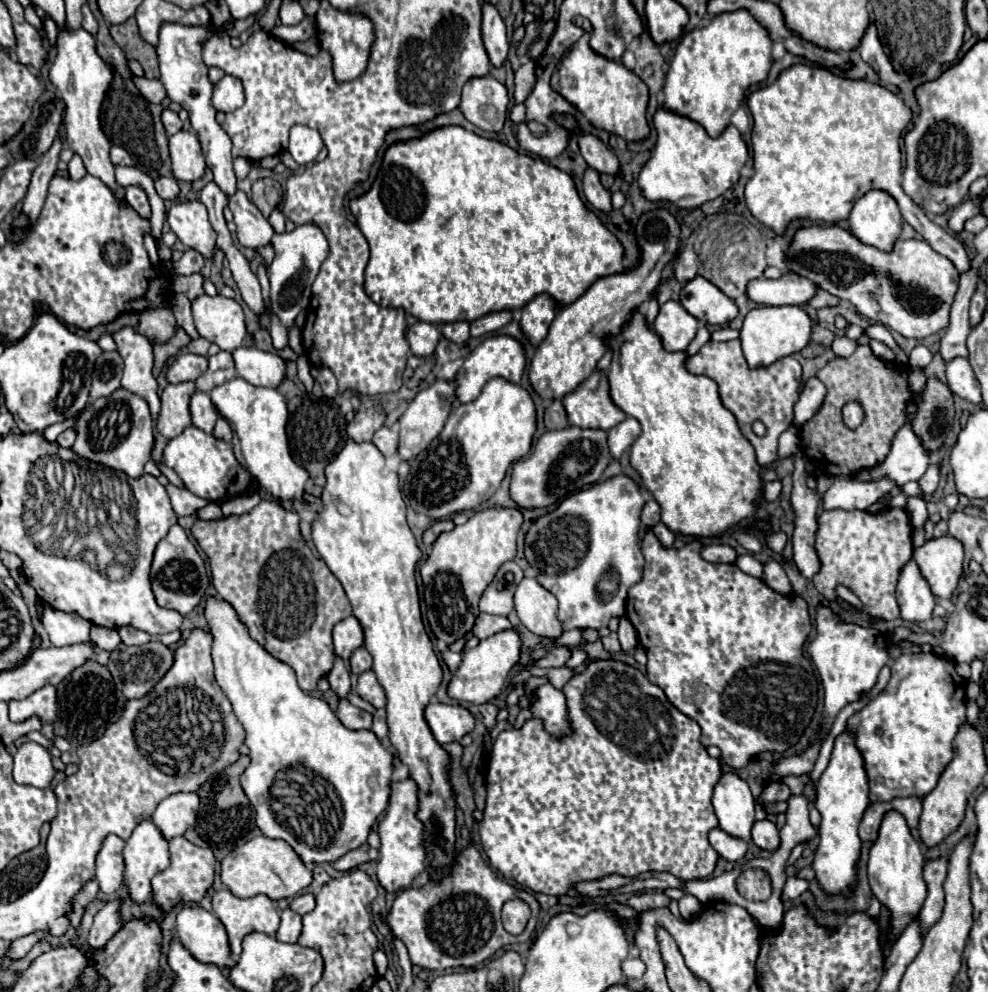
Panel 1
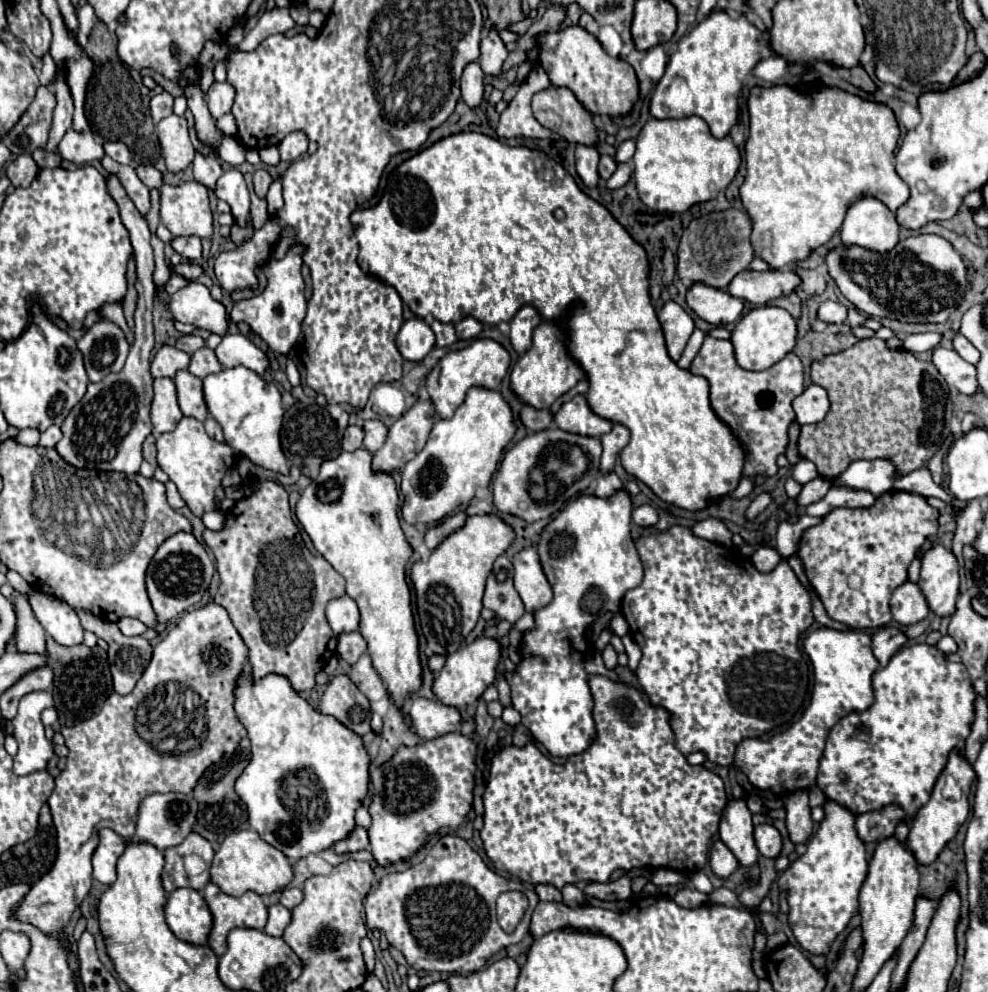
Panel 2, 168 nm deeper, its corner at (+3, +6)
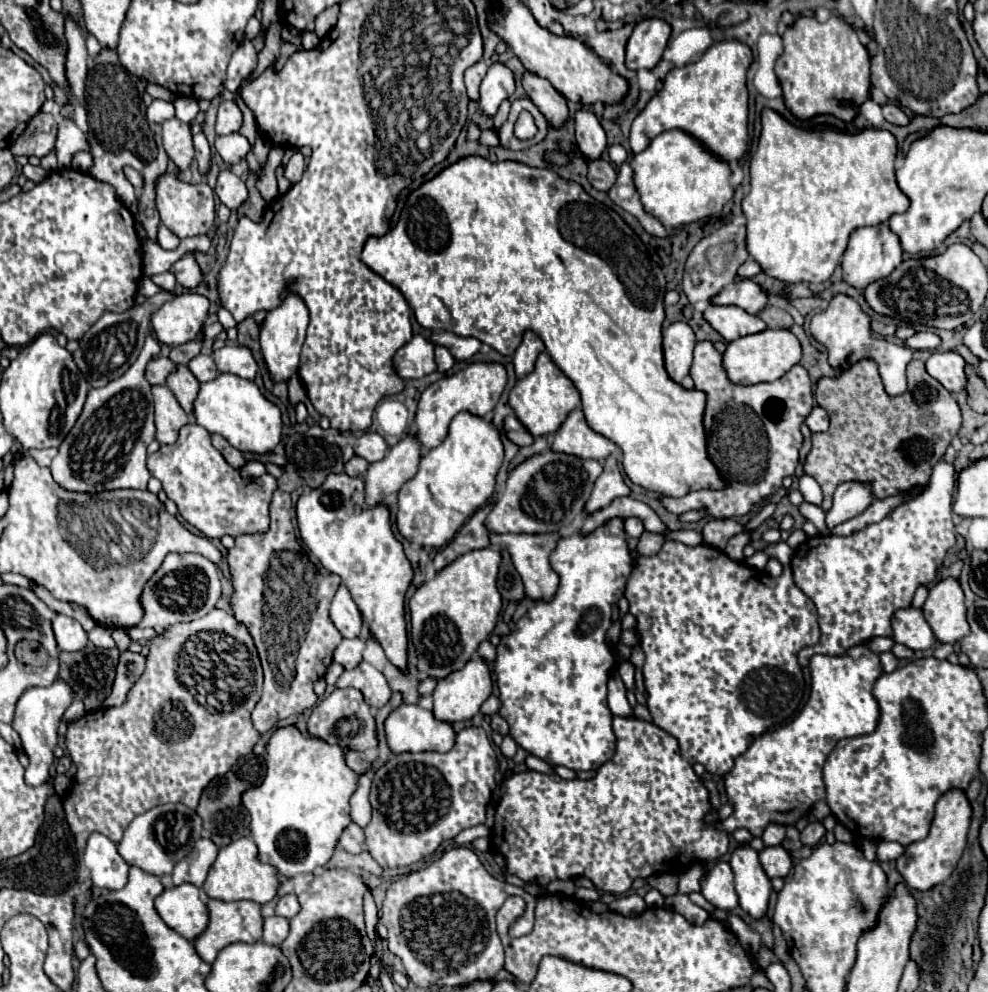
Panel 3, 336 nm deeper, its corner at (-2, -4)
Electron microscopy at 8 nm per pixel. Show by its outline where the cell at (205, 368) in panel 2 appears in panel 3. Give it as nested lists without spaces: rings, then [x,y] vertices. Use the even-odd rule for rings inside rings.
[[[196,355],[190,363],[188,363],[188,369],[194,373],[194,377],[204,383],[204,381],[212,381],[218,377],[218,369],[214,365],[214,359],[210,355]]]

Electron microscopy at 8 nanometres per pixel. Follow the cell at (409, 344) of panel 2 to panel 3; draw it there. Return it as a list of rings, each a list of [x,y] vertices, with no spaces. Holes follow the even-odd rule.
[[[414,335],[394,355],[394,369],[400,379],[420,379],[436,371],[434,345],[422,335]]]

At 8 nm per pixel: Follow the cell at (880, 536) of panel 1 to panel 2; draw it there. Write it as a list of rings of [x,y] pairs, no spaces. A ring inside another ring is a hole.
[[[889,491],[865,509],[833,509],[819,525],[809,527],[799,543],[799,557],[803,559],[807,577],[819,593],[827,615],[833,621],[845,623],[853,629],[875,629],[891,623],[889,599],[891,593],[907,581],[907,567],[919,553],[923,541],[937,531],[939,511],[929,507],[925,497],[907,491]]]

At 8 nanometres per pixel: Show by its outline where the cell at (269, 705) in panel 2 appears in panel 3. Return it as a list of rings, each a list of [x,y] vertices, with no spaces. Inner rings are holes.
[[[294,725],[276,729],[270,737],[268,757],[266,757],[268,773],[258,789],[248,789],[242,795],[242,803],[250,813],[250,831],[252,839],[260,851],[258,859],[276,867],[282,877],[296,877],[300,873],[312,873],[316,867],[328,863],[334,847],[338,843],[340,833],[350,819],[350,795],[356,791],[358,775],[346,765],[344,751],[340,745],[328,745],[320,739],[312,739],[302,735]]]

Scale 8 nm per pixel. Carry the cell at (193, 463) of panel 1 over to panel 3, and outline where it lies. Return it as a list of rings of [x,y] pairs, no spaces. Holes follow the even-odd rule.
[[[188,423],[180,429],[178,441],[174,445],[160,445],[156,453],[148,457],[148,471],[160,479],[162,489],[166,495],[178,505],[178,513],[182,515],[184,521],[194,525],[200,533],[204,533],[208,539],[222,539],[224,535],[238,537],[242,533],[266,533],[270,525],[269,505],[272,493],[278,489],[276,479],[268,473],[255,479],[246,479],[240,475],[238,469],[226,463],[222,453],[210,443],[210,433],[196,425]],[[252,480],[265,480],[264,485],[256,484]],[[262,489],[262,493],[258,491]]]

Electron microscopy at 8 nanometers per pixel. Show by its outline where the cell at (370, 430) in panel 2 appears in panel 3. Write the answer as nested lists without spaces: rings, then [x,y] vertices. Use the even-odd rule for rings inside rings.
[[[366,431],[352,443],[352,449],[354,449],[354,455],[366,459],[368,463],[374,463],[386,455],[388,445],[382,439],[382,435],[378,435],[374,431]]]

